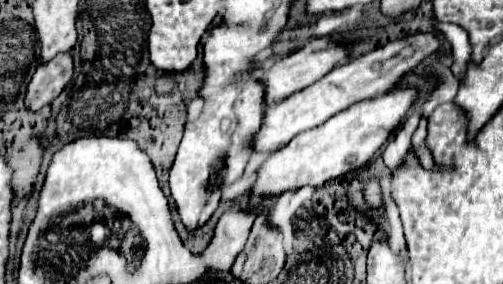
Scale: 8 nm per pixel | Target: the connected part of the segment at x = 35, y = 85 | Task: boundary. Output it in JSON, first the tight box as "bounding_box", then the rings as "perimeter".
{"bounding_box":[24,52,74,110],"perimeter":[[[62,52],[50,62],[40,64],[28,84],[28,92],[24,98],[26,108],[40,110],[42,106],[50,104],[70,84],[72,74],[74,74],[74,60],[70,52]]]}

